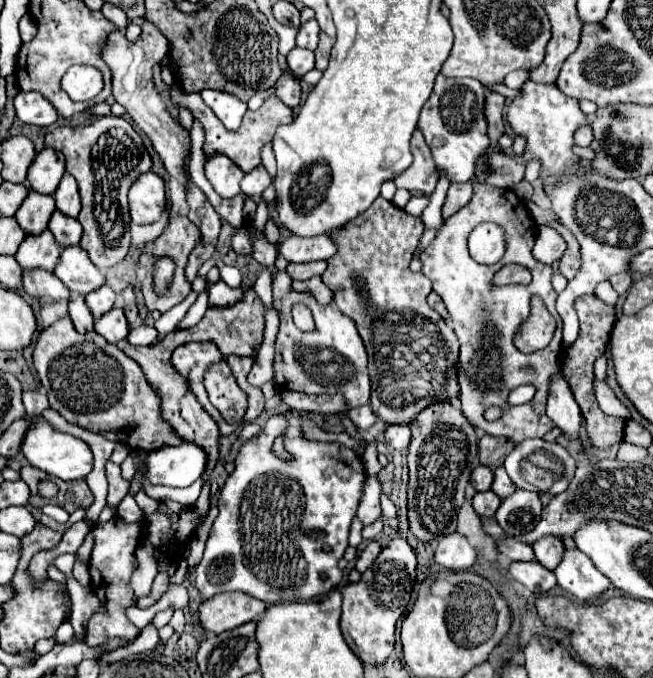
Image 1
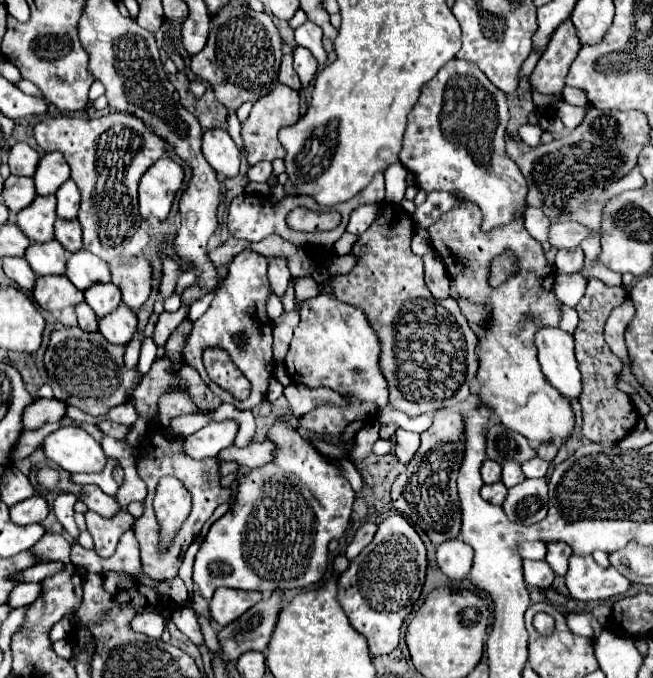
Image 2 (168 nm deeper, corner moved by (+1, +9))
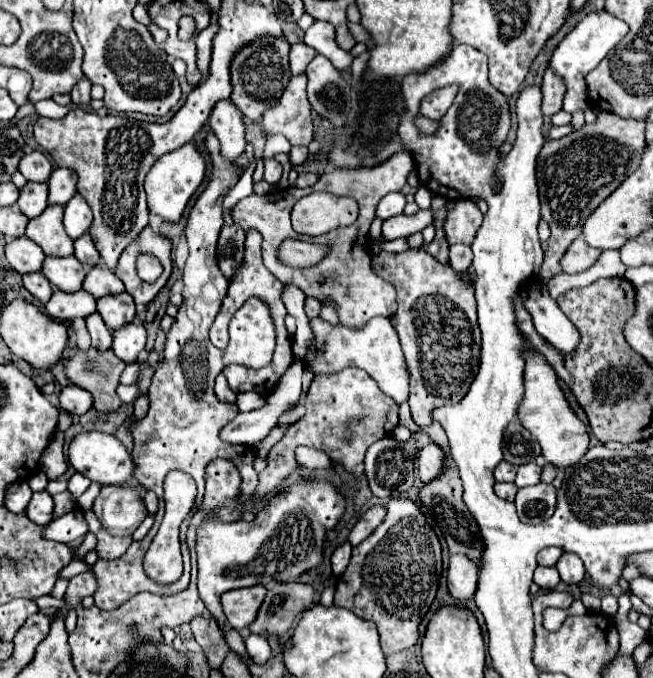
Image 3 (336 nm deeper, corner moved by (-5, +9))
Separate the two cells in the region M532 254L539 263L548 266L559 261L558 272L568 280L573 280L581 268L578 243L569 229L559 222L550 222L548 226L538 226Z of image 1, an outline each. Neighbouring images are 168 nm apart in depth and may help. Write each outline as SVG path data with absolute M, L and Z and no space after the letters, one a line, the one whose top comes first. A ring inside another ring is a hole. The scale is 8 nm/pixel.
M550 222L548 227L554 229L554 232L561 234L567 244L567 250L564 251L559 261L558 272L568 280L573 280L581 268L581 254L578 243L574 240L574 235L570 233L569 229L559 224L559 222Z
M538 226L536 241L533 246L533 258L548 266L560 261L567 250L567 244L561 234L554 232L548 226Z

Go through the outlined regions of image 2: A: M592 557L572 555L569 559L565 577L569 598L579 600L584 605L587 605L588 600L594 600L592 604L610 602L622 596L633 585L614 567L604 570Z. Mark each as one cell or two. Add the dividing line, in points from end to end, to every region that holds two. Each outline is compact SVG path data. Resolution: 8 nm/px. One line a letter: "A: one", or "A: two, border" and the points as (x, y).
A: one

